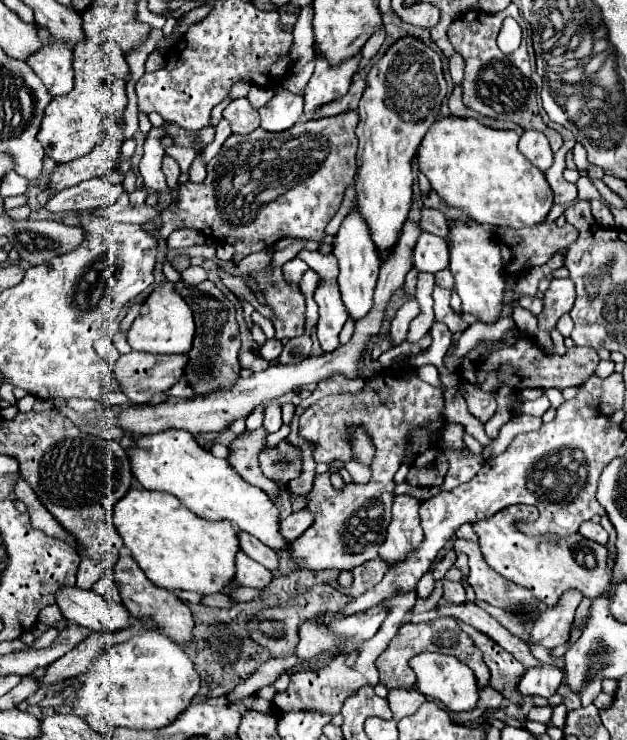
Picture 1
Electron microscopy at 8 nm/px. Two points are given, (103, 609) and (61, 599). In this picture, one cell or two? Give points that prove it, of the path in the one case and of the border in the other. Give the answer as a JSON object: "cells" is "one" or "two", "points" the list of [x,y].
{"cells":"one","points":[[73,596]]}

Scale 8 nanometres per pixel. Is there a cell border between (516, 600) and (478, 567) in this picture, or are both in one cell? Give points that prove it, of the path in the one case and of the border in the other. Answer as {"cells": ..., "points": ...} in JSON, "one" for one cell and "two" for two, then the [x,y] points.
{"cells":"one","points":[[494,586]]}

